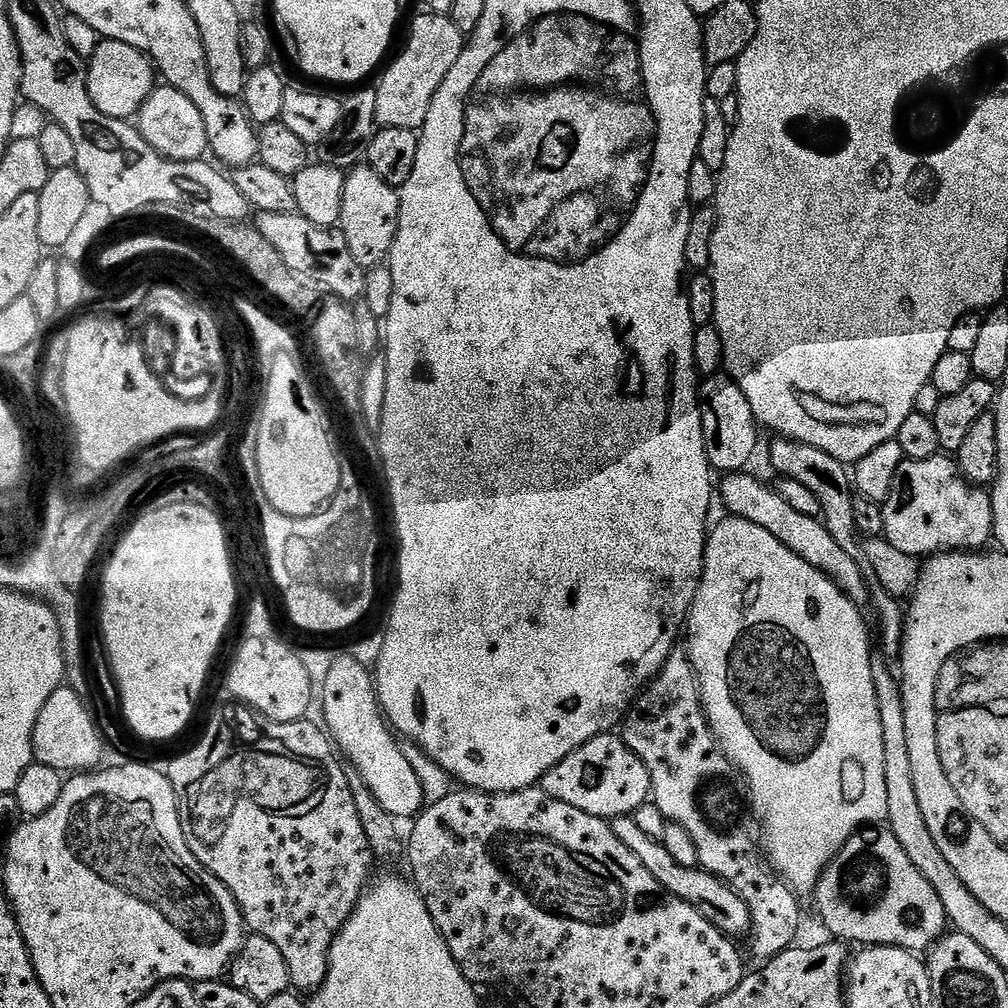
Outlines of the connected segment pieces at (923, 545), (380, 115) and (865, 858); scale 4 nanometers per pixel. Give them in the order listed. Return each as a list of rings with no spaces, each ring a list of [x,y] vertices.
[[[951,455],[906,460],[894,474],[894,486],[884,501],[884,535],[902,554],[927,558],[942,552],[971,552],[989,547],[994,533],[991,495],[964,478]]]
[[[419,14],[412,20],[412,29],[408,32],[408,41],[404,49],[396,56],[396,61],[383,69],[384,77],[375,85],[378,98],[376,123],[380,128],[424,127],[426,114],[430,114],[430,102],[442,86],[442,78],[450,74],[450,66],[458,62],[466,43],[465,33],[454,26],[451,16]]]
[[[869,826],[849,838],[821,874],[814,899],[824,928],[832,935],[829,937],[852,946],[904,948],[920,954],[931,949],[946,932],[944,907],[938,894],[934,894],[934,886],[918,874],[918,866],[906,858],[906,850],[902,850],[898,838],[884,826]]]

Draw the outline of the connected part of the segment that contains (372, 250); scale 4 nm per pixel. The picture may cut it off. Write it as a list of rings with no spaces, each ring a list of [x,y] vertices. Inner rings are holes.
[[[361,166],[345,175],[342,214],[338,227],[346,238],[346,246],[350,246],[350,254],[354,254],[358,266],[367,270],[381,267],[387,261],[398,230],[399,217],[399,191],[382,182],[382,178],[378,178],[372,168]]]

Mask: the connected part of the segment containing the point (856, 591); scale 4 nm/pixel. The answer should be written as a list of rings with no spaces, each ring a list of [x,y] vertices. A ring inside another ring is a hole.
[[[741,470],[723,477],[724,480],[718,484],[718,500],[724,503],[725,513],[742,518],[746,522],[754,522],[754,526],[762,526],[762,530],[767,530],[769,534],[774,534],[782,546],[794,550],[802,562],[810,562],[822,574],[827,576],[838,585],[843,592],[857,606],[864,606],[870,600],[870,582],[864,578],[861,561],[850,558],[838,542],[834,542],[834,537],[830,535],[830,530],[815,516],[801,514],[782,498],[782,494],[776,491],[771,483],[763,484],[760,480],[755,480],[752,476],[747,476],[747,471]]]

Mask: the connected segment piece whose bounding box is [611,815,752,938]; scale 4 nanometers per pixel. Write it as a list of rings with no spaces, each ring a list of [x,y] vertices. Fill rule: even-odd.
[[[635,815],[617,816],[611,821],[611,826],[618,842],[622,842],[622,846],[626,846],[626,850],[630,850],[630,854],[634,854],[634,858],[638,858],[638,862],[642,862],[642,866],[646,866],[650,874],[654,874],[654,878],[663,886],[664,891],[694,906],[694,910],[698,910],[698,914],[702,914],[706,922],[710,922],[725,936],[741,938],[740,936],[749,935],[752,926],[750,910],[744,899],[729,884],[723,884],[717,876],[705,872],[699,866],[694,868],[678,866],[678,862],[670,858],[666,846],[661,841],[650,838],[636,825]]]

